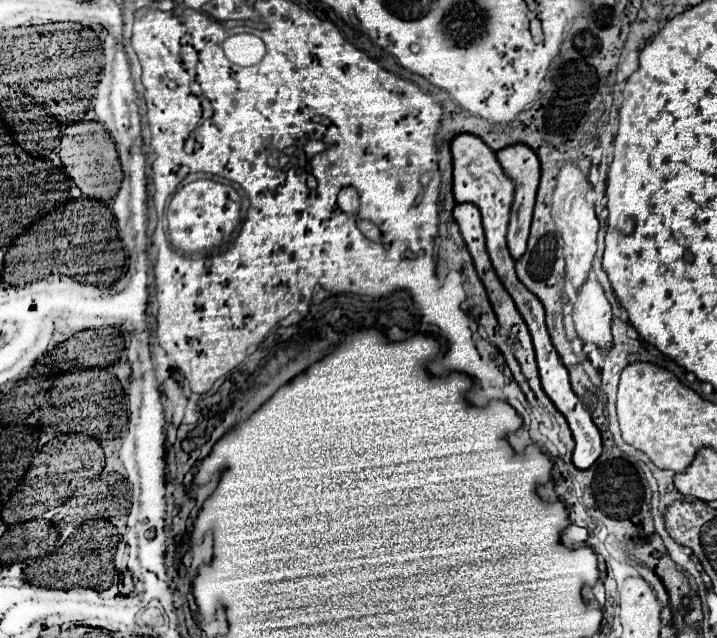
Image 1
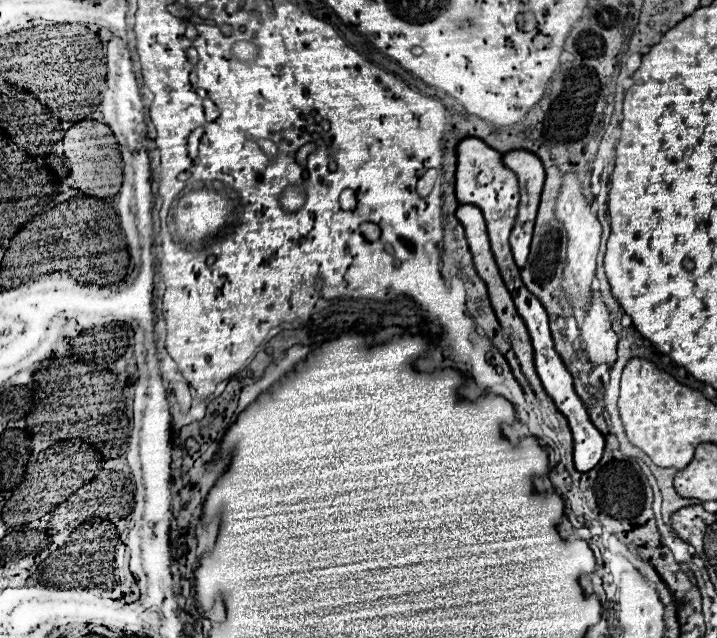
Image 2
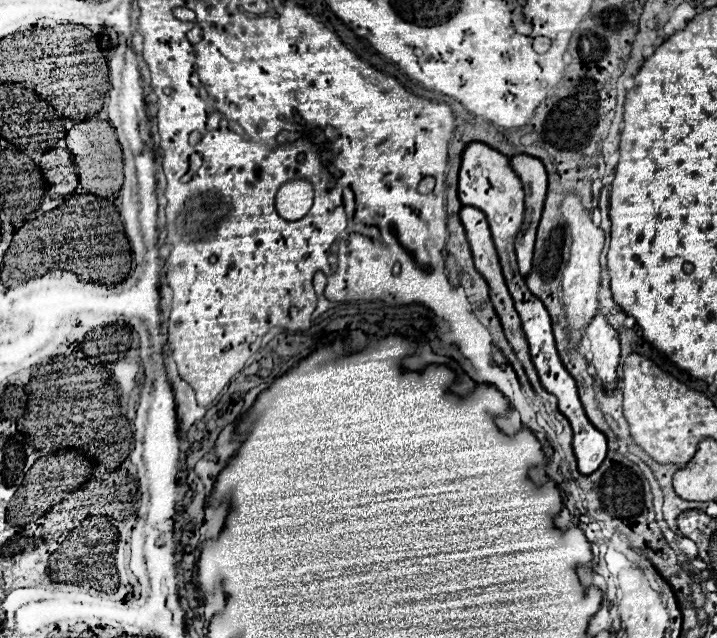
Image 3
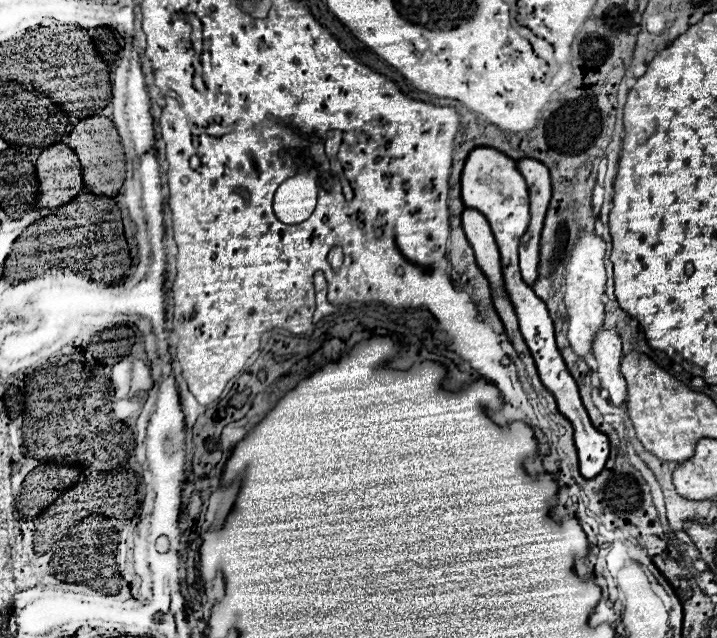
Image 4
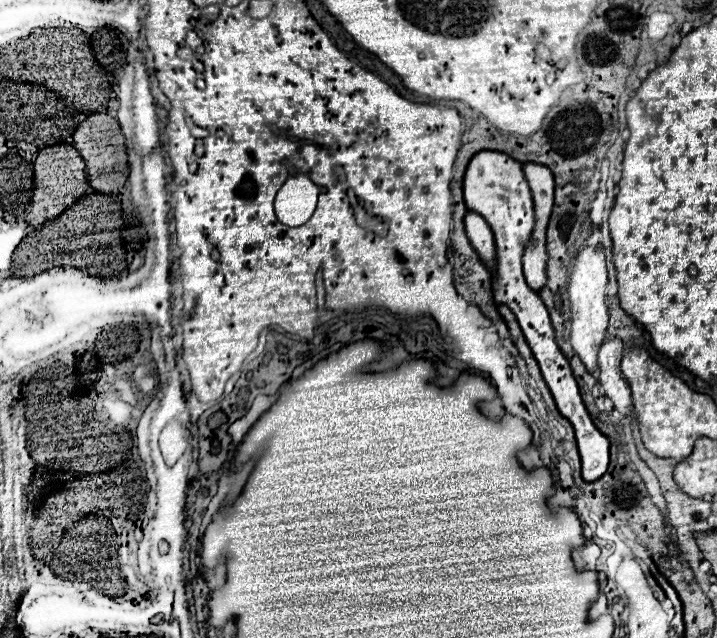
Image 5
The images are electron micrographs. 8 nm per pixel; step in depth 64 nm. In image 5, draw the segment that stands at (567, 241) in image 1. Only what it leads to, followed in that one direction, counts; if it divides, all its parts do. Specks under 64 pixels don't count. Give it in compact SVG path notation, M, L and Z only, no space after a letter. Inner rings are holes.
M584 246L574 260L572 276L568 282L568 300L570 300L570 312L572 312L572 334L570 334L572 348L582 358L588 372L596 372L598 368L596 354L608 328L606 284L608 284L608 276L606 276L606 262L604 262L602 246Z

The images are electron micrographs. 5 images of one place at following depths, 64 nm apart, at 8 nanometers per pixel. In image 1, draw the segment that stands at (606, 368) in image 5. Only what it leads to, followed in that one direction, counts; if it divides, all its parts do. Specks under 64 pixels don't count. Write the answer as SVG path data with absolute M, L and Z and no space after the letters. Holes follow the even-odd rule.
M590 274L576 292L576 298L572 302L572 322L582 342L592 342L600 348L610 346L612 312L604 290L594 274Z

